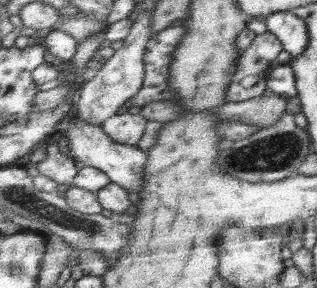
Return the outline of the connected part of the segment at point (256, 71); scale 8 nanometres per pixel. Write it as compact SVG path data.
M271 31L257 35L255 41L241 58L239 70L235 73L227 102L245 102L259 98L268 89L271 62L285 50L283 41Z

